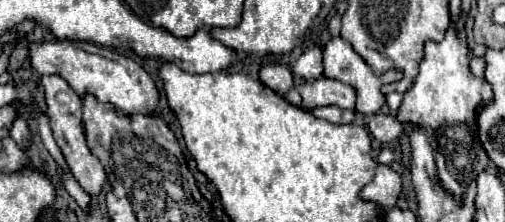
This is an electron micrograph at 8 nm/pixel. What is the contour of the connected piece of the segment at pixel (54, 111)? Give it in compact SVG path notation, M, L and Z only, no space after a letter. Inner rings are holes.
M44 75L40 85L44 87L44 97L46 97L46 117L48 117L52 135L54 135L58 147L62 149L64 159L68 161L80 187L86 193L90 193L92 197L98 195L102 189L102 183L106 179L106 173L98 161L98 157L86 145L86 137L84 137L84 129L82 129L82 99L80 99L80 95L76 95L72 91L72 87L62 77L56 77L56 75Z

